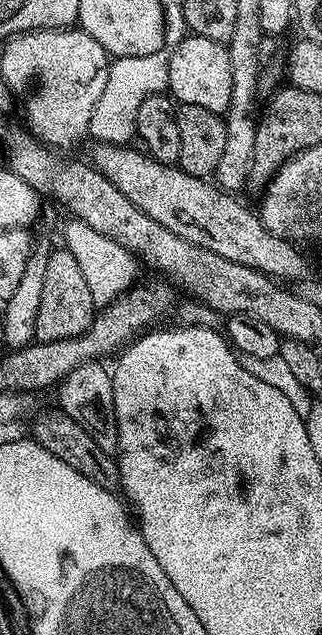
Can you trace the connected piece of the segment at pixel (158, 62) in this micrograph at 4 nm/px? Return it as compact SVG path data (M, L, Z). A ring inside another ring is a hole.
M163 51L139 57L116 57L110 62L108 83L104 83L104 92L92 111L89 136L95 142L104 145L124 145L135 140L136 111L140 103L154 93L165 94L168 89L169 52Z

